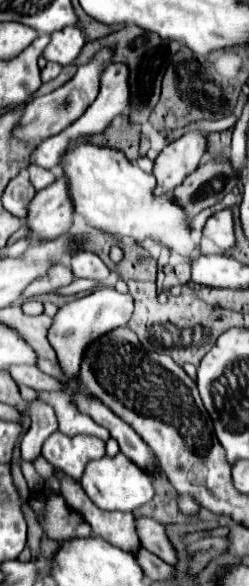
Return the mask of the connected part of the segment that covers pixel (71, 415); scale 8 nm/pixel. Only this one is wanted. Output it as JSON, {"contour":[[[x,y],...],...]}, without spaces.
{"contour":[[[67,386],[67,390],[63,392],[41,392],[39,398],[43,398],[47,404],[51,404],[55,408],[55,414],[59,418],[59,432],[63,432],[65,436],[75,436],[75,434],[87,434],[87,436],[95,436],[99,440],[109,440],[109,432],[95,424],[89,416],[77,412],[77,408],[71,402],[71,392],[73,388]]]}

